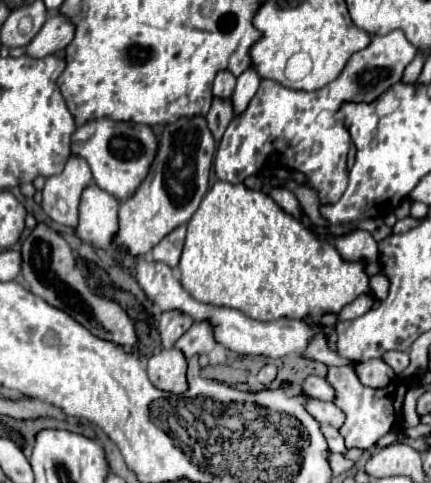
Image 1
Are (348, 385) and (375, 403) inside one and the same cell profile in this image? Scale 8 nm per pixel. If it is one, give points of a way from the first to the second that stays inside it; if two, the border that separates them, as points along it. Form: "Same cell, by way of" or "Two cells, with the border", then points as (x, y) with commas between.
Same cell, by way of (358, 415), (377, 407)

